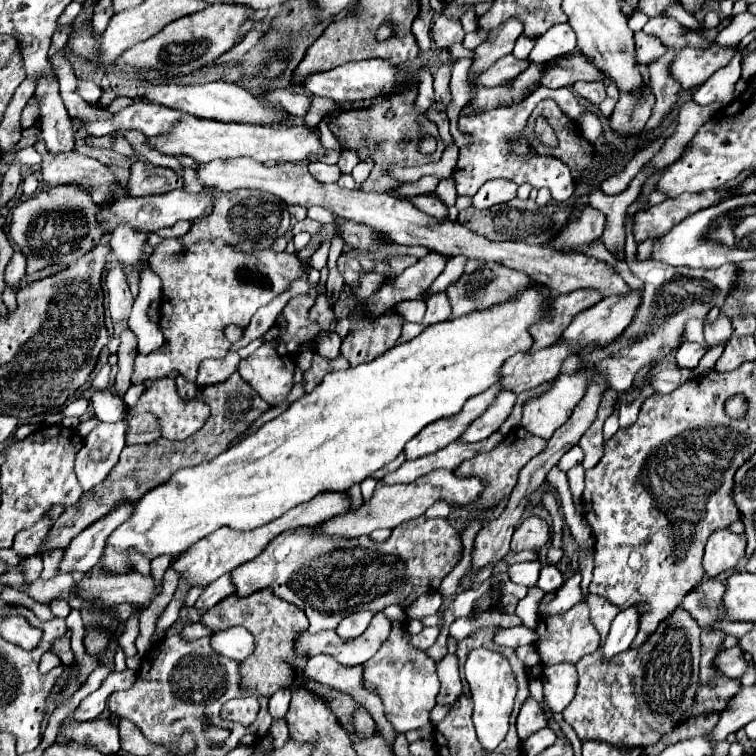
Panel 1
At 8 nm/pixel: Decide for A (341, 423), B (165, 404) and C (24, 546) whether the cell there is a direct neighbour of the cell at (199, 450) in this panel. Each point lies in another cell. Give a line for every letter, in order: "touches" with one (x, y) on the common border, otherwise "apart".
A: touches (179, 470)
B: touches (196, 430)
C: touches (51, 526)

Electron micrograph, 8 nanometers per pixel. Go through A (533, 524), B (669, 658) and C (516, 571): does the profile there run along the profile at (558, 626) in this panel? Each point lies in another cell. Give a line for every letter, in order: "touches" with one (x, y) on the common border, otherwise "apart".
A: apart
B: touches (595, 630)
C: apart

